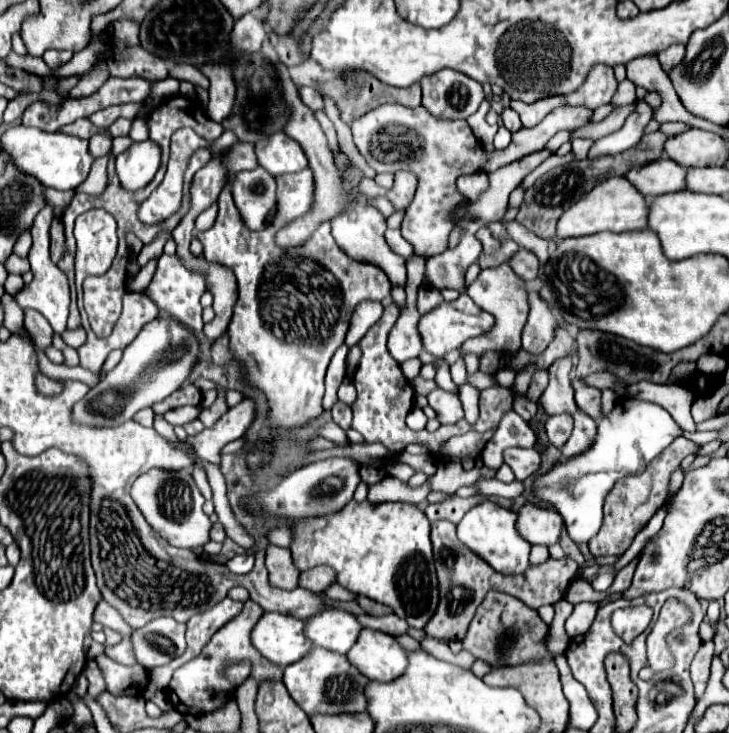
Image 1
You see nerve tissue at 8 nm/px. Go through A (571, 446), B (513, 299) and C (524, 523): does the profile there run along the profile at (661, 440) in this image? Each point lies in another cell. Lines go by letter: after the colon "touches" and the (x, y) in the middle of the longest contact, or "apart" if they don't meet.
A: touches (589, 447)
B: apart
C: touches (559, 514)

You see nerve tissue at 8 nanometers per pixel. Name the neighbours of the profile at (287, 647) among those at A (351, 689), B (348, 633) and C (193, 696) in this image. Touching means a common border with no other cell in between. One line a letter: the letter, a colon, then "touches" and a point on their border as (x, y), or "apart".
A: touches (301, 658)
B: touches (305, 635)
C: touches (257, 650)

